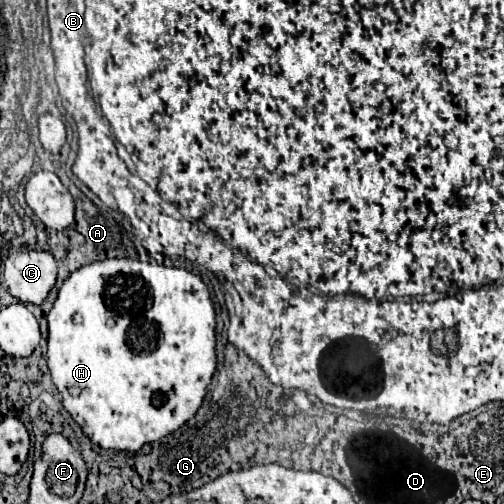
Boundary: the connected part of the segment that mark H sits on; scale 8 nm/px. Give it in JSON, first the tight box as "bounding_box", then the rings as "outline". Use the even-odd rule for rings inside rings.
{"bounding_box":[46,258,216,452],"outline":[[[106,258],[102,262],[86,264],[64,280],[46,320],[48,320],[48,352],[46,352],[48,370],[52,374],[52,382],[56,384],[58,392],[62,394],[62,404],[68,410],[68,414],[72,416],[72,420],[84,430],[84,434],[94,444],[98,444],[100,448],[106,448],[106,450],[136,452],[144,444],[156,442],[156,440],[164,438],[166,434],[172,434],[174,430],[178,430],[200,408],[200,404],[208,392],[212,374],[216,372],[216,336],[214,336],[216,314],[214,314],[214,306],[210,300],[210,292],[200,276],[186,272],[184,268],[166,268],[160,264],[150,264],[149,260],[142,262],[142,260],[132,260],[132,258]]]}

